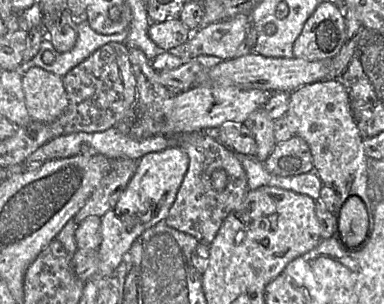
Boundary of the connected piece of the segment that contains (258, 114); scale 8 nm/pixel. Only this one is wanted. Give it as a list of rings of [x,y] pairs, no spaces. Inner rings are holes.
[[[261,107],[254,110],[243,123],[255,139],[257,145],[255,157],[265,162],[276,144],[273,131],[274,121],[268,117],[264,107]]]

